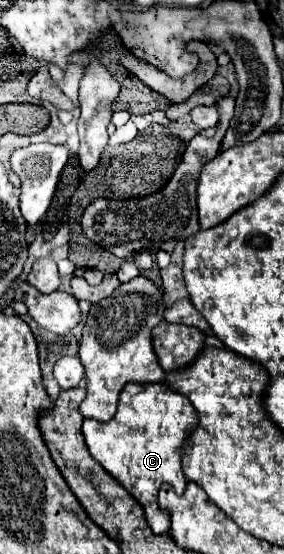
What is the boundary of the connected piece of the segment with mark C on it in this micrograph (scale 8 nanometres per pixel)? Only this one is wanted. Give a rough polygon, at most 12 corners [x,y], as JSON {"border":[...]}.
{"border":[[129,382],[109,422],[85,418],[91,456],[169,530],[161,484],[185,492],[199,424],[165,382]]}

